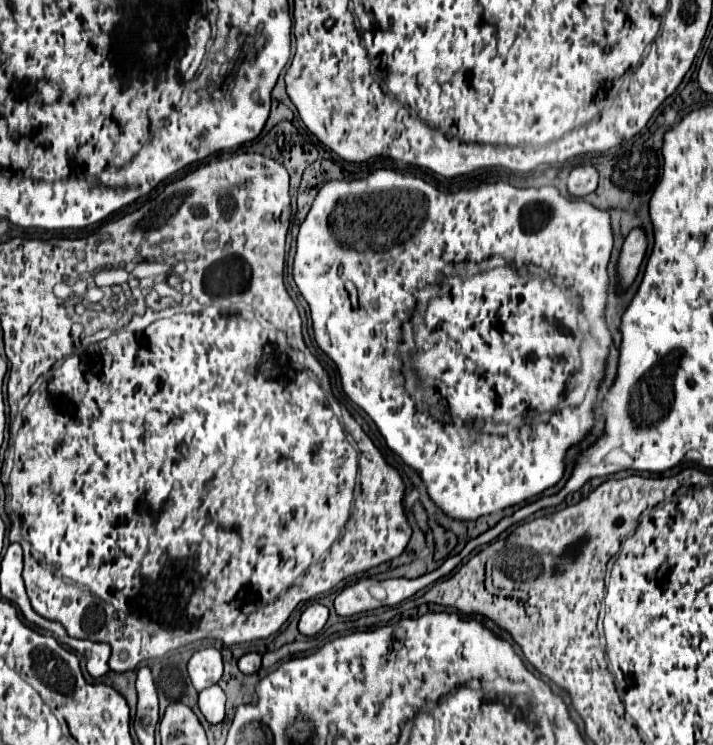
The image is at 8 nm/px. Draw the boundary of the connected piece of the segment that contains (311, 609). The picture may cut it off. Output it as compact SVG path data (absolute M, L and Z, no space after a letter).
M314 602L302 612L298 630L300 630L302 636L314 636L324 628L326 620L328 620L328 608L318 604L318 602Z

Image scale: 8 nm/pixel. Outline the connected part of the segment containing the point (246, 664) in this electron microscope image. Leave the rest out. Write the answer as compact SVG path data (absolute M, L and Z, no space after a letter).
M250 652L250 654L244 654L240 660L238 660L238 668L242 674L254 674L260 670L260 654L256 652Z

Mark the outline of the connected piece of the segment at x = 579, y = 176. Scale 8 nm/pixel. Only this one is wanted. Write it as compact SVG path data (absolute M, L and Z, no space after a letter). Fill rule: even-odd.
M576 166L566 180L568 194L576 198L594 192L596 186L598 186L598 172L594 166Z

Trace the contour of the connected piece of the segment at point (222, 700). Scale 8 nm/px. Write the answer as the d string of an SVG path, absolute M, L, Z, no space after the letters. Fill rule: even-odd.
M210 686L202 690L198 696L200 712L210 724L220 724L224 720L224 704L226 704L226 696L220 686Z

